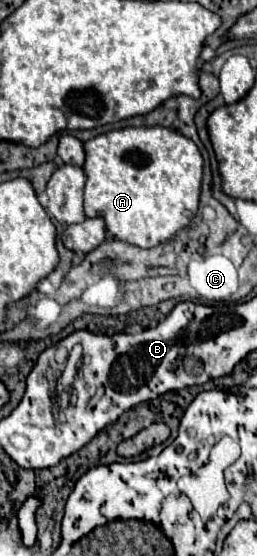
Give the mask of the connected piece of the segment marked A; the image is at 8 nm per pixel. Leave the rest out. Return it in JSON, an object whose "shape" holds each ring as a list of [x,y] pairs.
{"shape":[[[162,126],[122,128],[84,142],[84,150],[84,212],[88,218],[100,216],[114,238],[138,248],[154,248],[194,220],[202,156],[190,138]]]}

